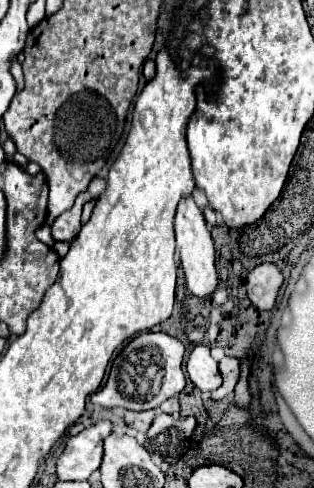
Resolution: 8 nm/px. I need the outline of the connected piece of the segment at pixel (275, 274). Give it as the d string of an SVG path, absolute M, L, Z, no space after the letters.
M262 263L254 267L246 277L248 299L258 309L274 309L282 283L284 283L284 277L280 269L274 263Z

